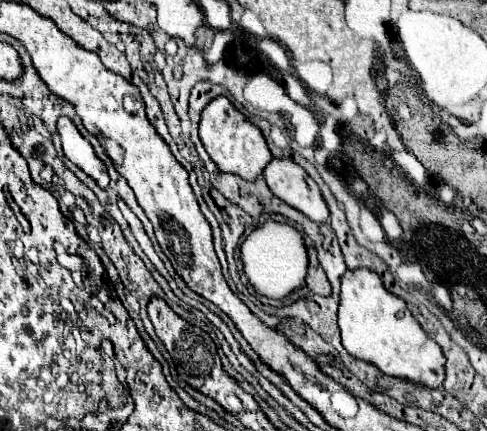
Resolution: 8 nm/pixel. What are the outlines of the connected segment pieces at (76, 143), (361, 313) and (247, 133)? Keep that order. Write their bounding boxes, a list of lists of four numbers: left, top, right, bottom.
[[58,116,110,188],[338,268,444,388],[200,96,272,180]]

